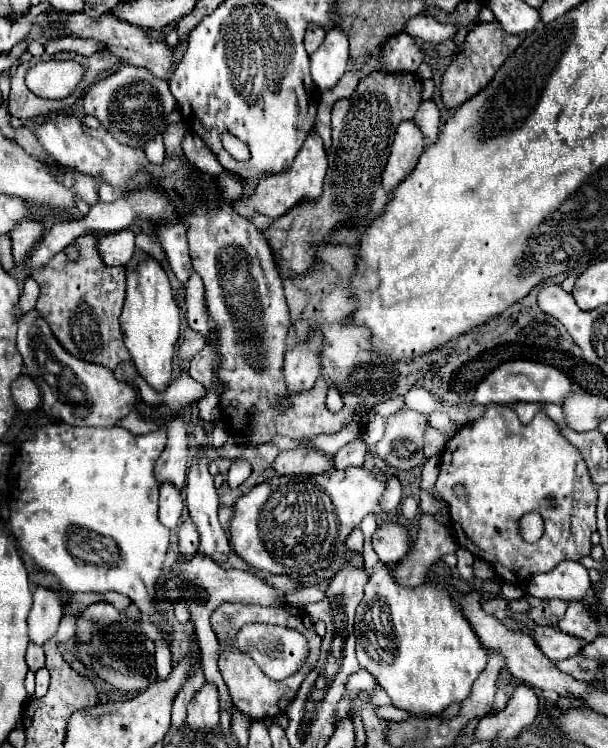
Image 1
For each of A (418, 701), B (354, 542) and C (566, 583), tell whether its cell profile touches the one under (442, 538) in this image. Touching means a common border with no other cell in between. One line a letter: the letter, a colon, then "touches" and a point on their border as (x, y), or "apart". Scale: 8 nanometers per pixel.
A: touches (406, 584)
B: apart
C: apart

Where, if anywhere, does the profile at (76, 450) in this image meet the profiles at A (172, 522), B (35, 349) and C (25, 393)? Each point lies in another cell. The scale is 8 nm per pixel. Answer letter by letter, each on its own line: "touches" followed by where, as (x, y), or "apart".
A: touches (158, 510)
B: touches (85, 425)
C: apart

